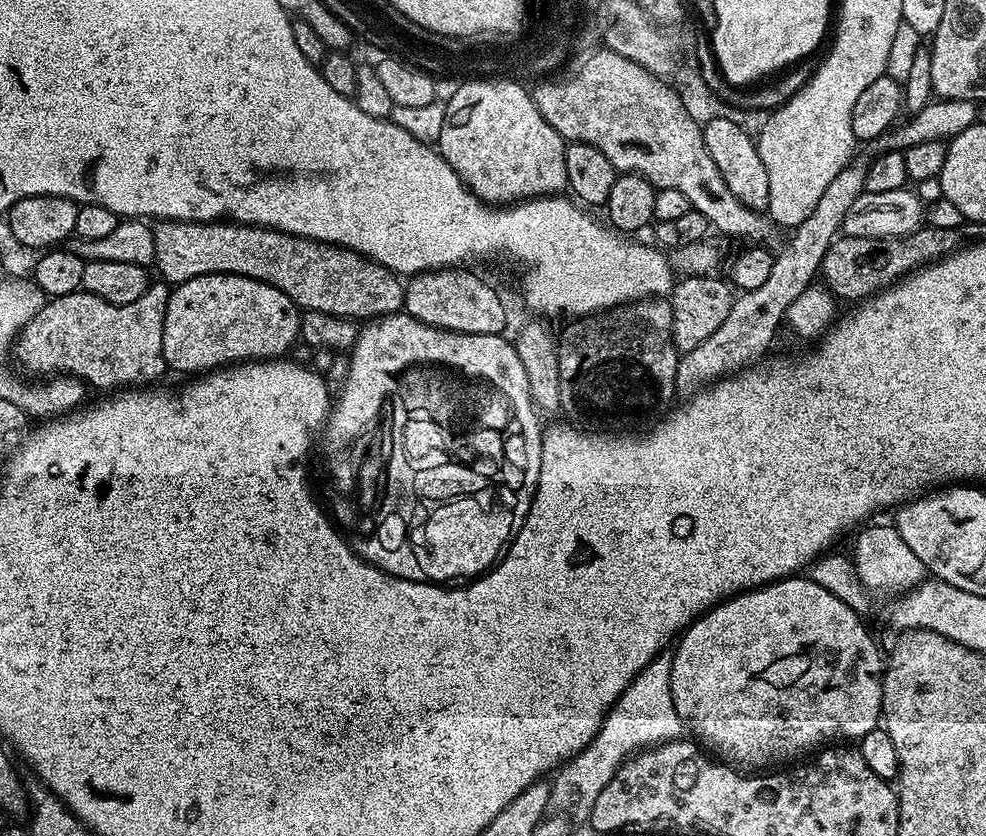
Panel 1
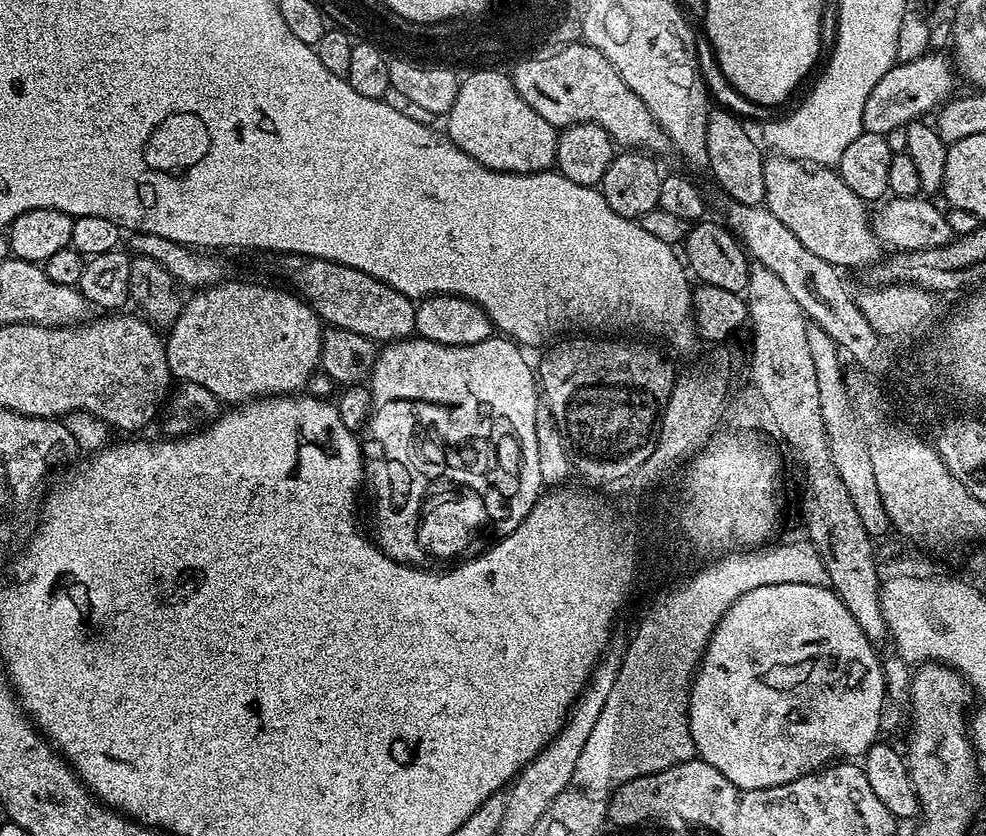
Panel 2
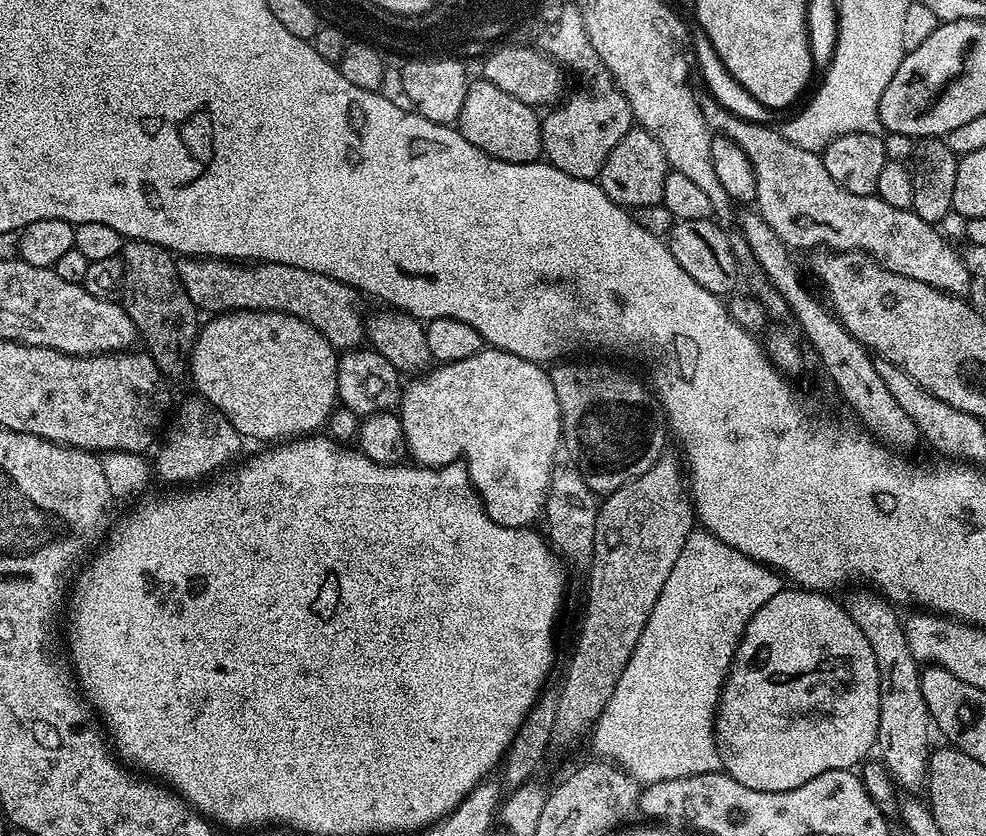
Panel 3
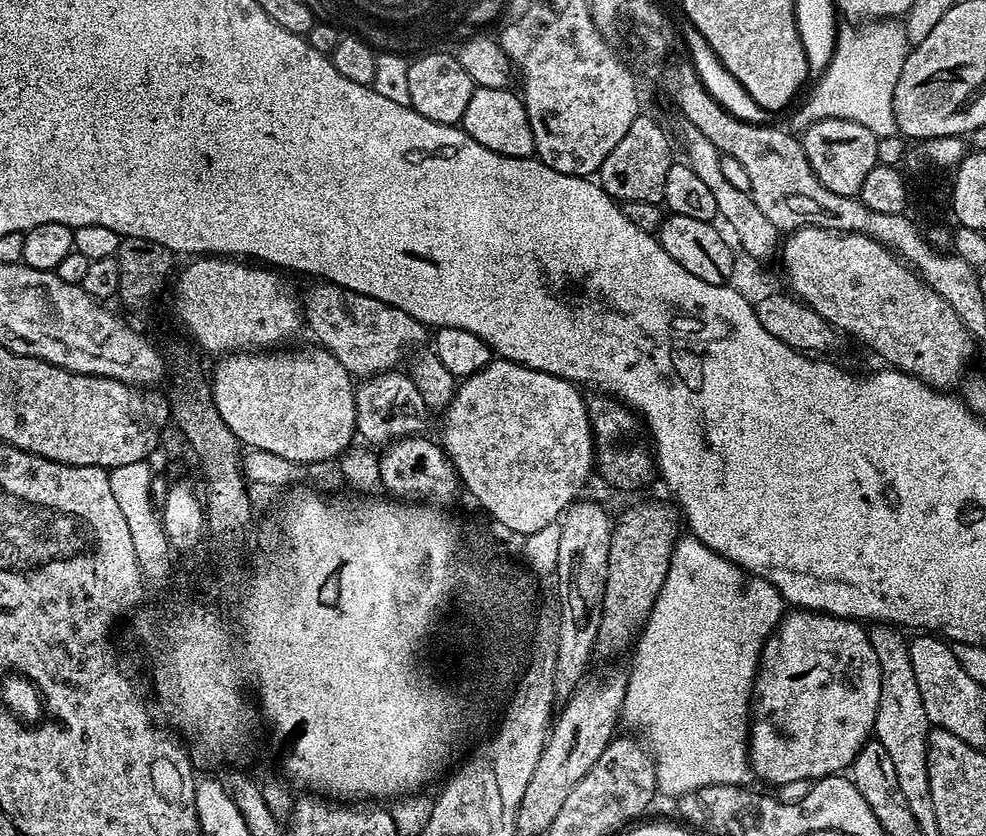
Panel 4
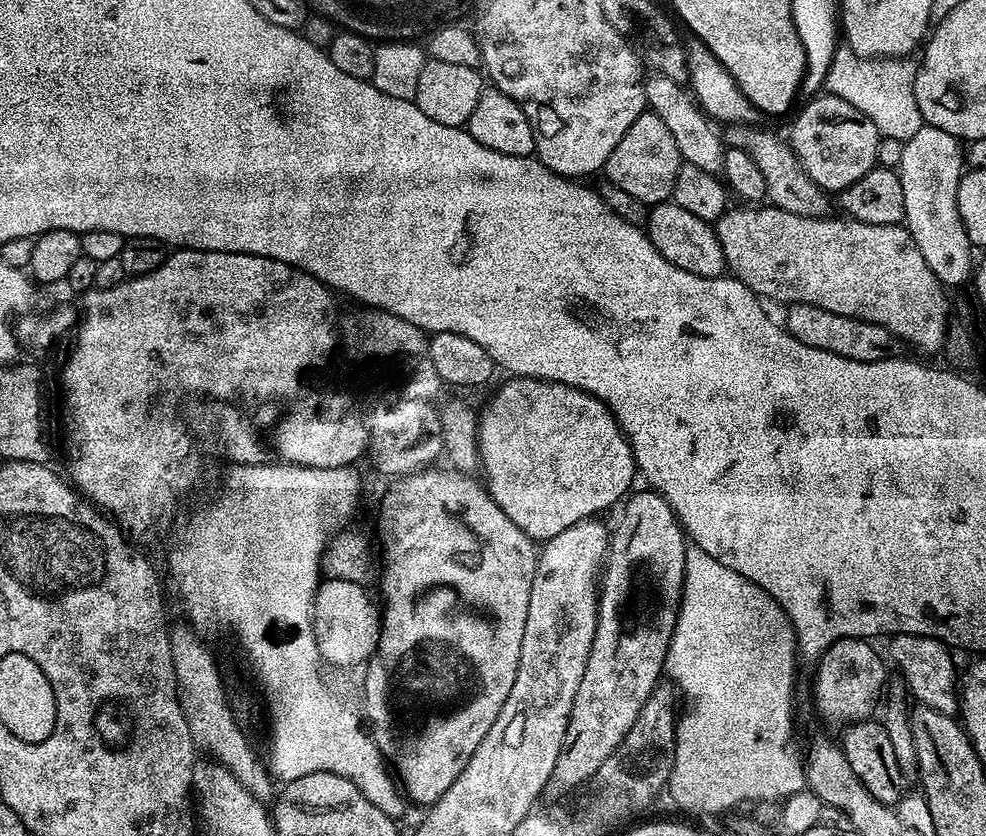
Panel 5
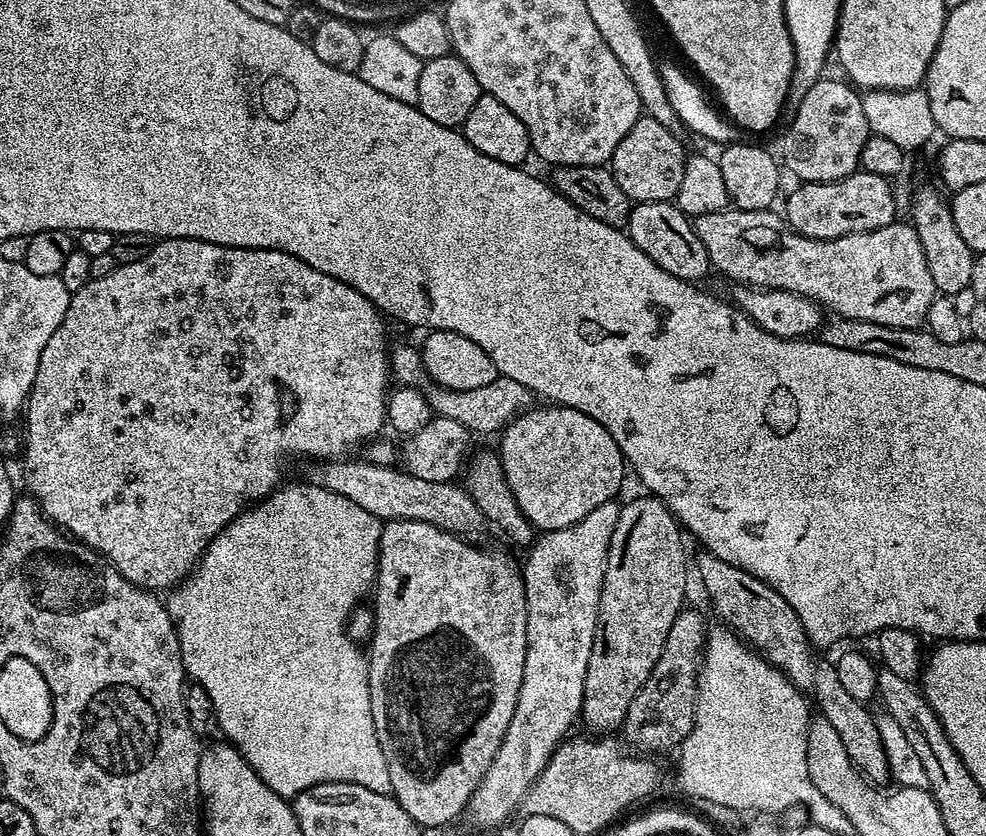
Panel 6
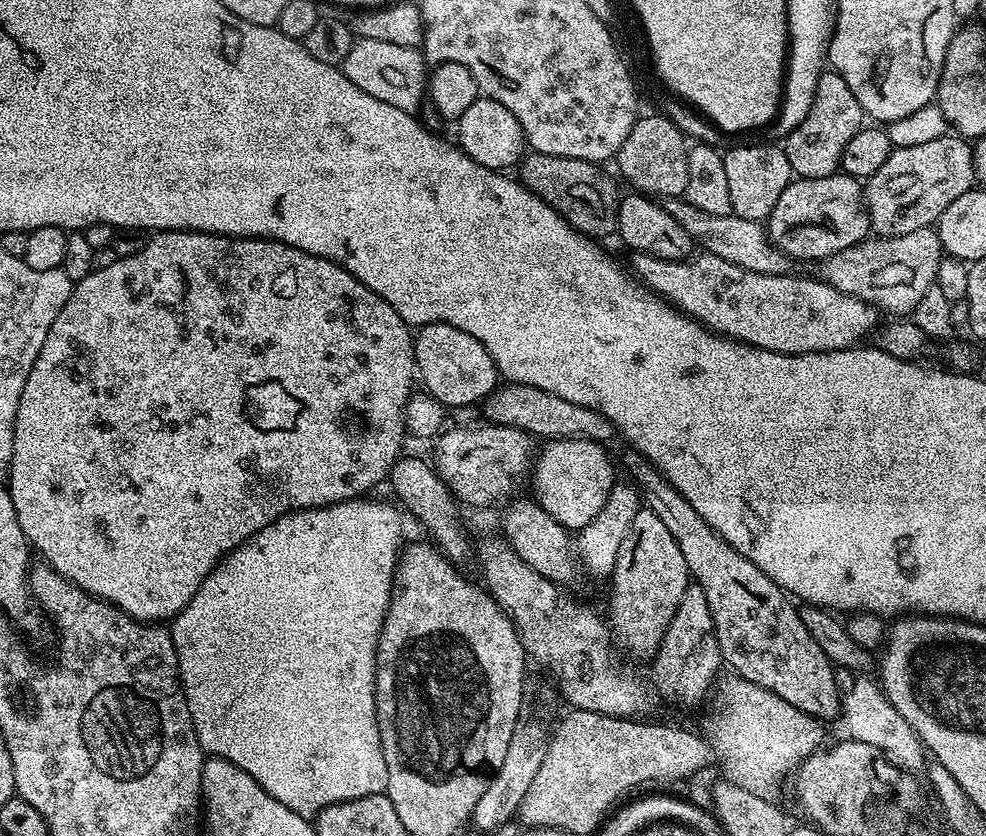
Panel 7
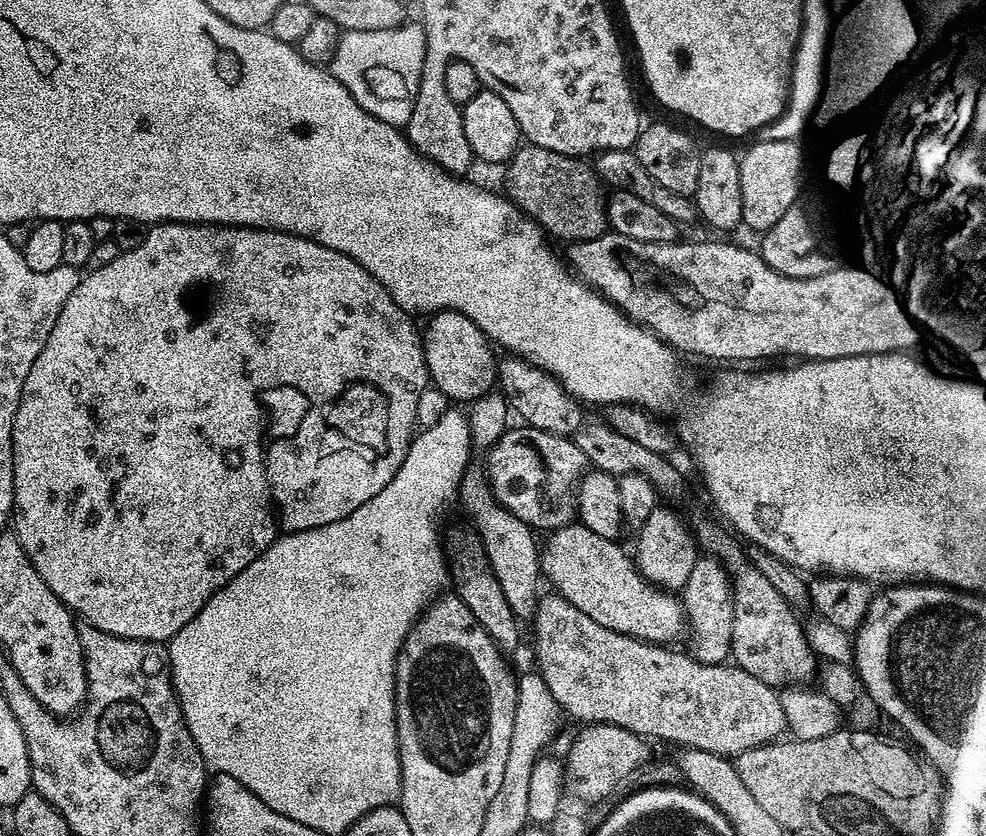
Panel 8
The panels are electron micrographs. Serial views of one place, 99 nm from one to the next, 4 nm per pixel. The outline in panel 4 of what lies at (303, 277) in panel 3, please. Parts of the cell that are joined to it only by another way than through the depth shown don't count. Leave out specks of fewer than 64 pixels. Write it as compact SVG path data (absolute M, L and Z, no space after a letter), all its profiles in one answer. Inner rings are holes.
M316 282L305 296L302 296L302 320L316 335L315 343L325 348L354 378L376 376L380 372L391 372L404 356L407 348L415 349L430 332L410 314L370 298L370 294L358 294L358 290L346 290L327 282Z

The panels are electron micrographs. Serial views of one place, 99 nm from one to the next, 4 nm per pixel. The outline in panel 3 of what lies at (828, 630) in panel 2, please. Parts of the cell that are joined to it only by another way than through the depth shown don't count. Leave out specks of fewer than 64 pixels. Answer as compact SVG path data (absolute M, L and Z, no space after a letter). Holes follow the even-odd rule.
M781 590L750 618L744 636L736 648L736 656L732 659L732 668L720 691L720 706L716 709L716 746L720 753L723 771L732 776L742 786L750 786L750 790L766 790L781 792L794 790L802 786L802 782L810 782L810 778L818 778L818 774L826 774L826 770L855 769L865 759L868 751L876 748L878 734L878 710L880 709L880 679L878 666L874 662L874 650L870 650L870 642L866 642L862 630L854 626L854 618L850 618L847 607L843 603L835 604L831 595L823 592L807 590Z

